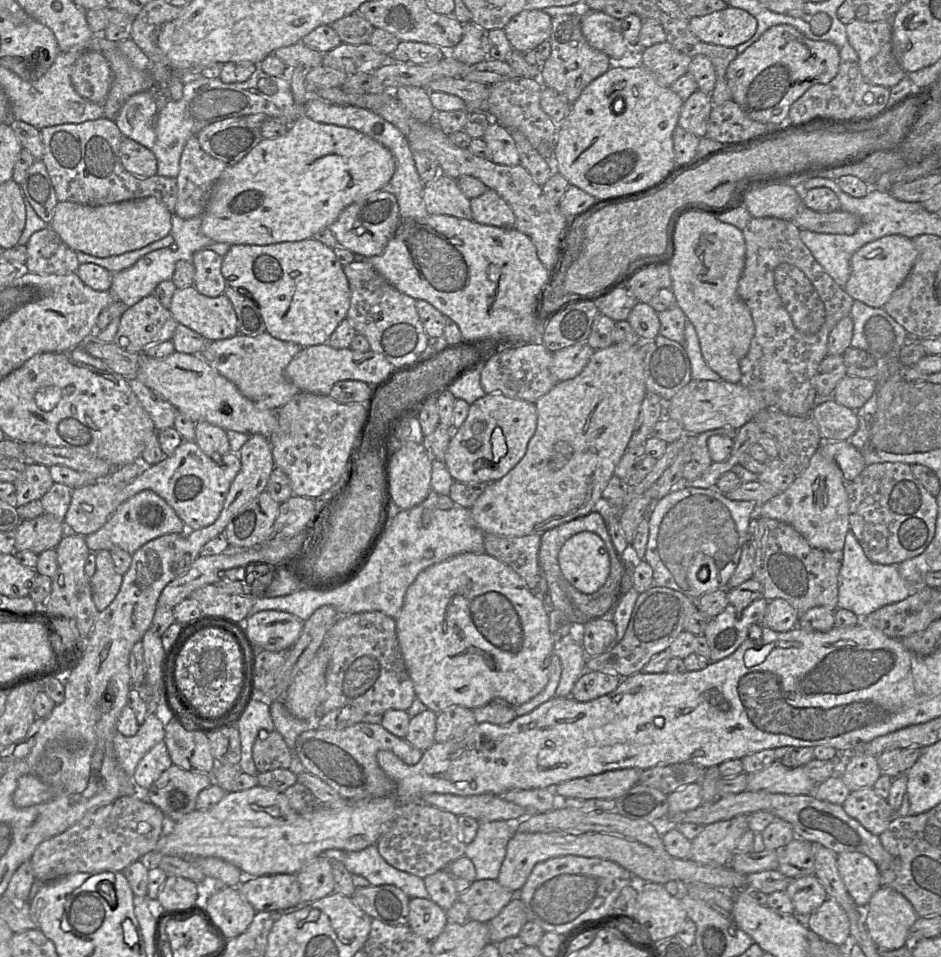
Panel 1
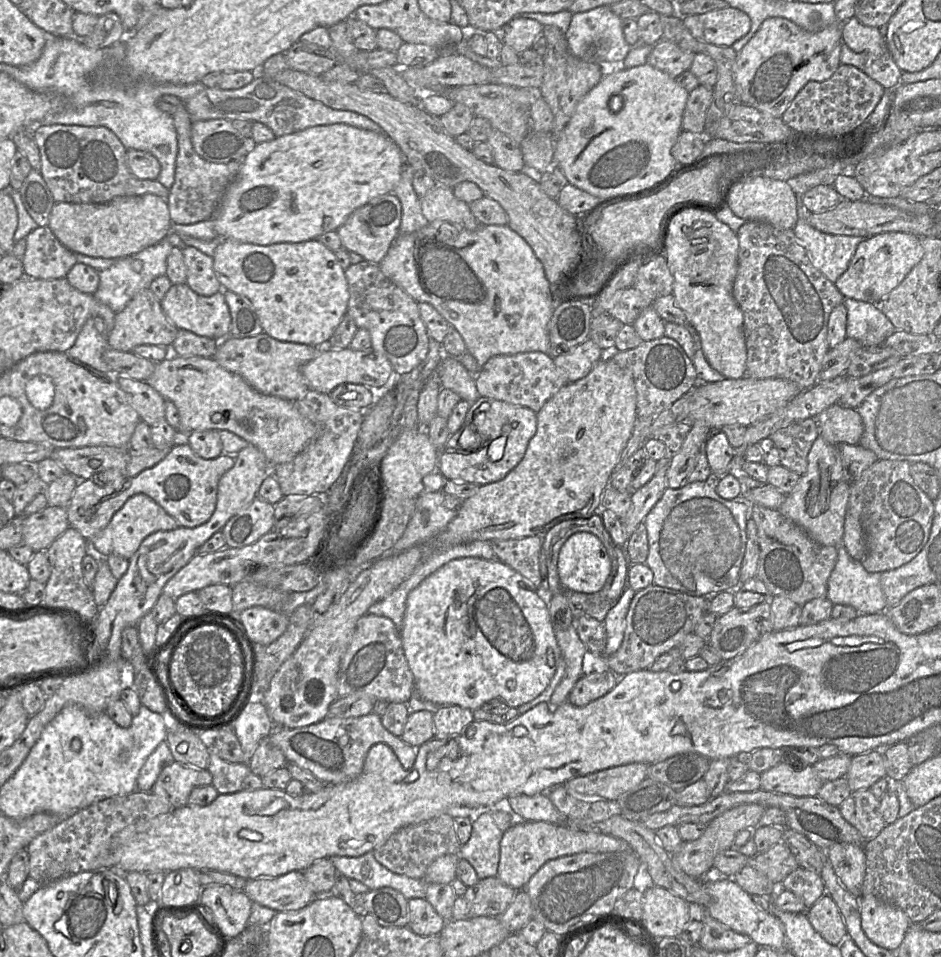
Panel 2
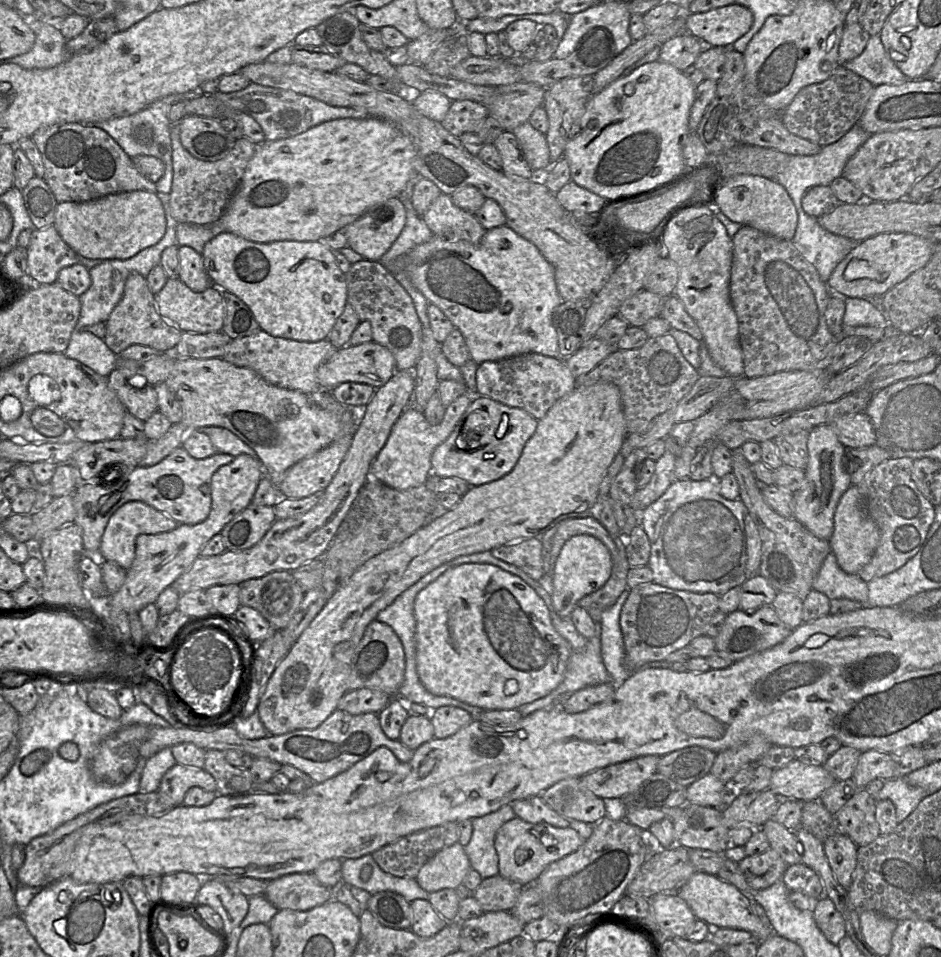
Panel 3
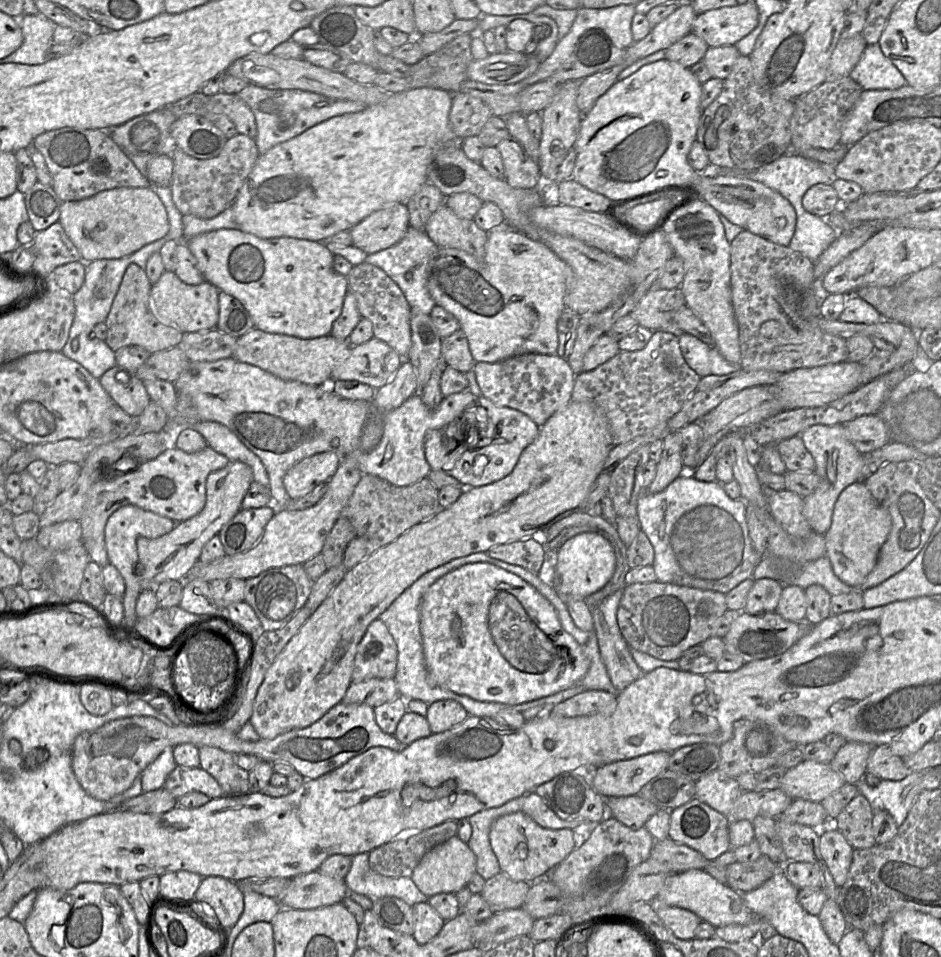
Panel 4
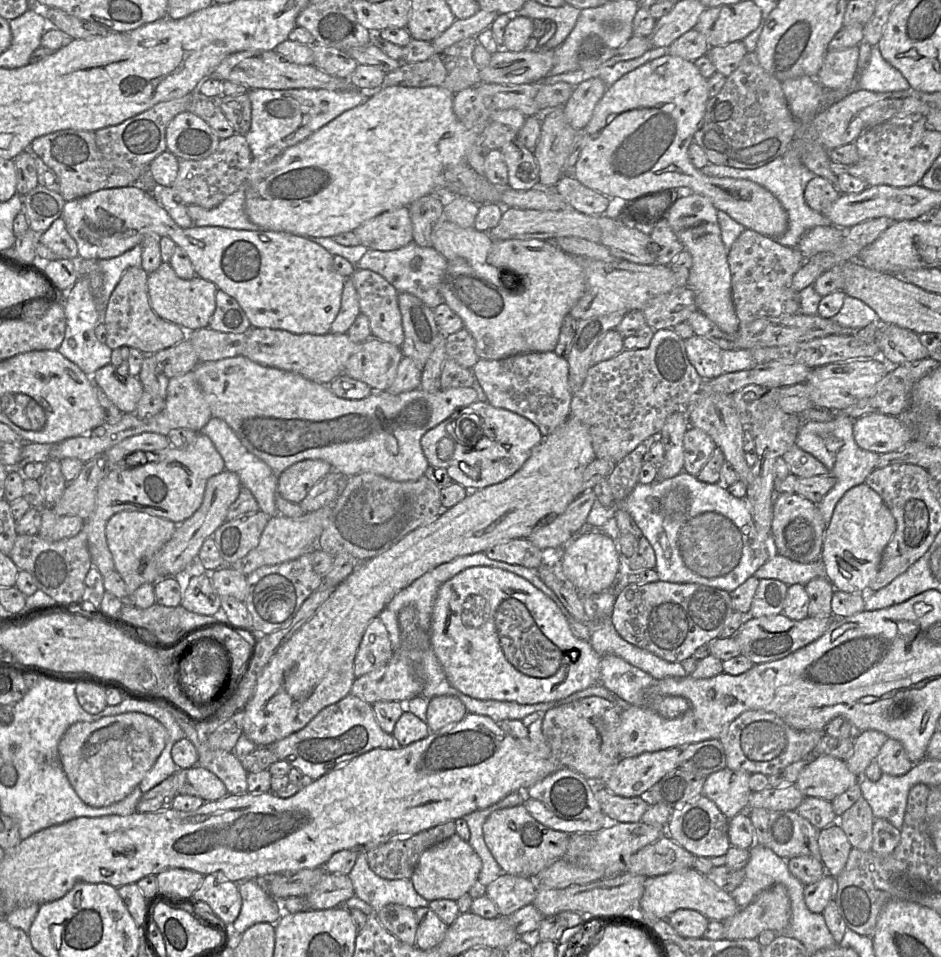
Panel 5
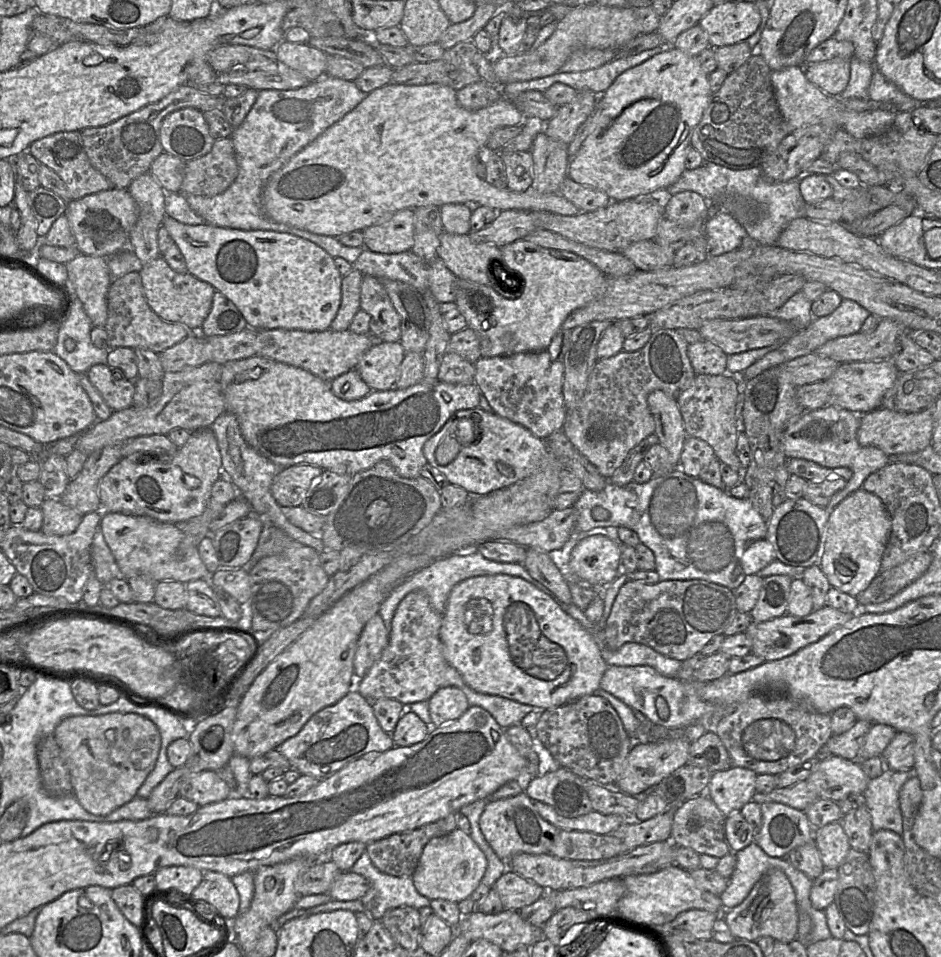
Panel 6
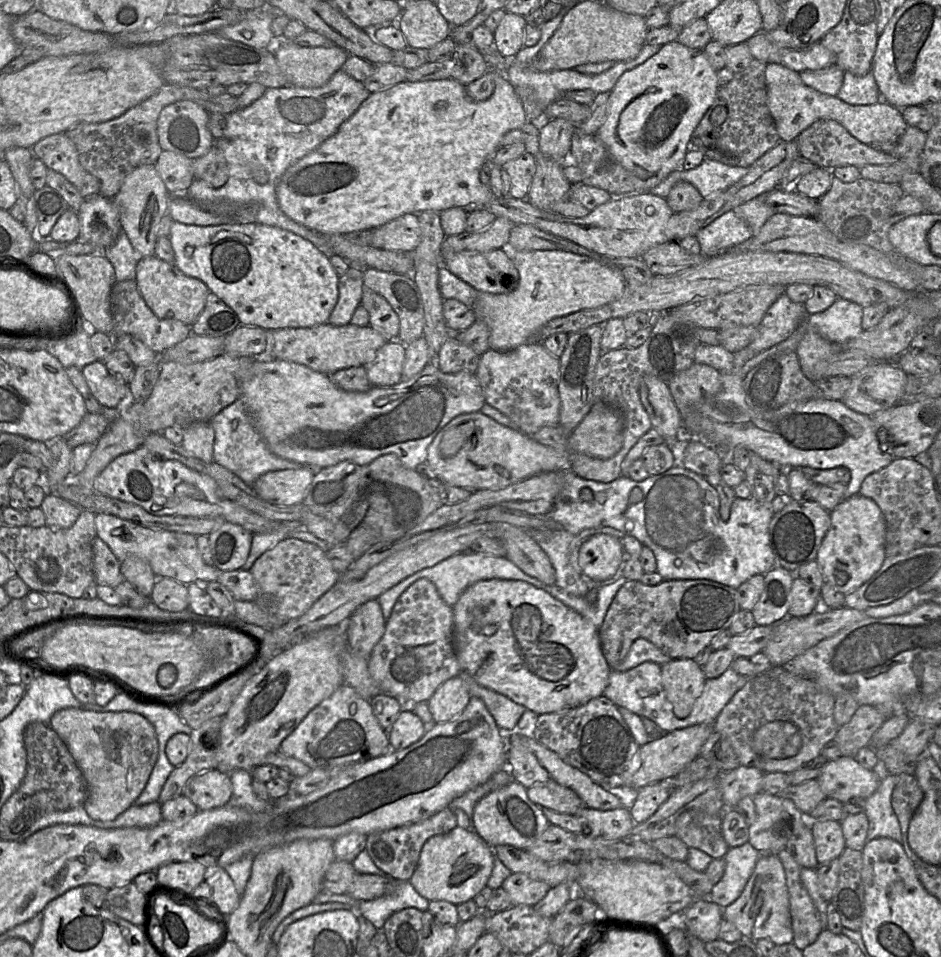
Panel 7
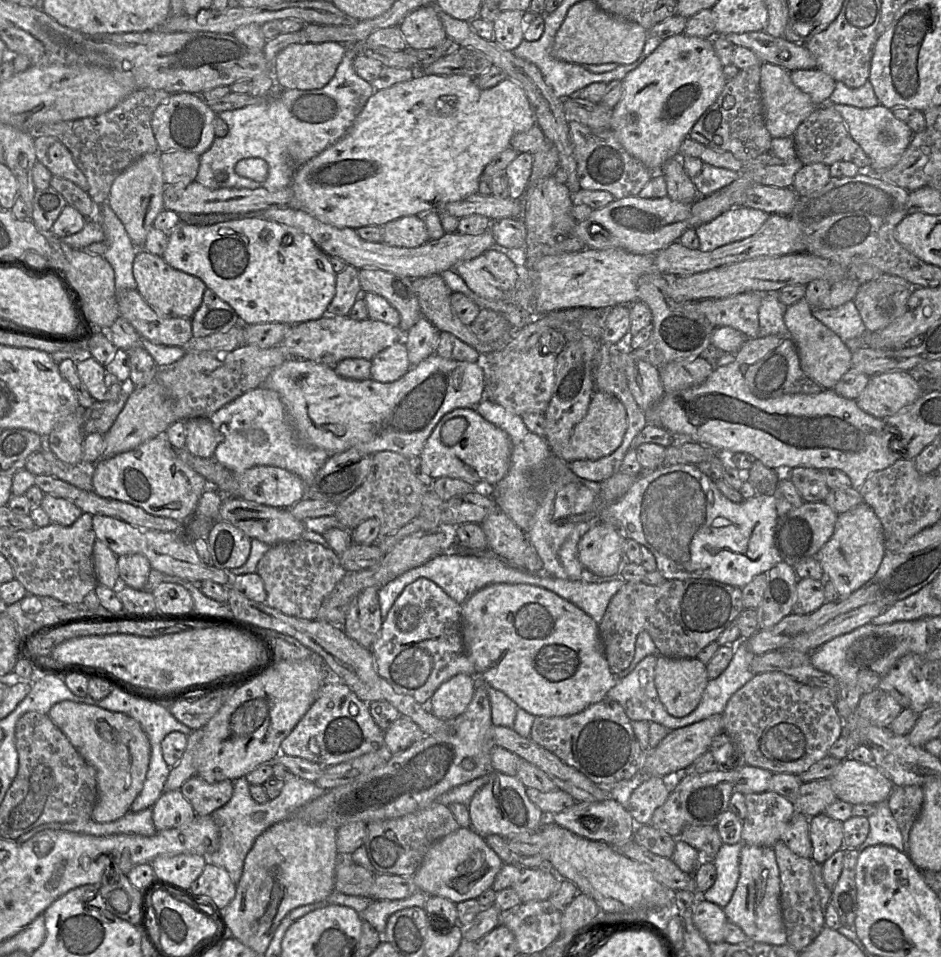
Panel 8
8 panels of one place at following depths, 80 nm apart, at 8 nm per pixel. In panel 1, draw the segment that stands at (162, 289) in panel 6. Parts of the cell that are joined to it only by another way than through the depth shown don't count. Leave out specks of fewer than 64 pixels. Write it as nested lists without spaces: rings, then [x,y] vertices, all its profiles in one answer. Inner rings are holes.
[[[194,286],[177,288],[169,311],[178,323],[201,334],[208,341],[228,339],[238,334],[237,315],[231,301],[224,294],[208,297],[199,293]]]

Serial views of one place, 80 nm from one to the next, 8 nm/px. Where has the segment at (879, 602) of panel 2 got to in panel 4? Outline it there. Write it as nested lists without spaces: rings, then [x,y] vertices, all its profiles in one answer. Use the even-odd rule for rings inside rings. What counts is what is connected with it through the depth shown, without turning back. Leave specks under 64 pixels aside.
[[[826,555],[805,564],[798,571],[795,578],[788,584],[797,585],[803,590],[813,584],[818,584],[824,587],[831,596],[846,594],[857,590],[847,585],[836,576],[831,562]]]

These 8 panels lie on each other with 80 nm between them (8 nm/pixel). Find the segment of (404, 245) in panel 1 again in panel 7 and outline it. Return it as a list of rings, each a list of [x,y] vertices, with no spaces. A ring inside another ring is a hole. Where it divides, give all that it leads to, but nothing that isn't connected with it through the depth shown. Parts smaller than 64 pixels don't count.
[[[559,250],[510,251],[518,271],[517,286],[507,294],[478,292],[471,305],[477,319],[486,323],[490,330],[489,346],[492,350],[506,351],[536,340],[538,331],[553,318],[566,316],[584,309],[593,309],[621,297],[627,287],[622,273],[588,256]]]

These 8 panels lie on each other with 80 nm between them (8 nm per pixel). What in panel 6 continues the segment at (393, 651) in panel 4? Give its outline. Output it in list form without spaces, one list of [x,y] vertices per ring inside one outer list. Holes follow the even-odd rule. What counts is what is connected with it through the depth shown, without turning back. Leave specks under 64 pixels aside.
[[[379,613],[364,626],[357,642],[354,656],[354,676],[362,679],[373,664],[381,657],[388,645],[389,633]]]

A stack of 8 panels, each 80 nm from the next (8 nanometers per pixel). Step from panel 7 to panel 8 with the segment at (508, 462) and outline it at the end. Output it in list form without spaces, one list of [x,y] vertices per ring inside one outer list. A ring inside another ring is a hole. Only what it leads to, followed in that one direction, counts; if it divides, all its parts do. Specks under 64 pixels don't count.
[[[456,408],[439,420],[419,457],[424,472],[434,480],[441,477],[462,479],[488,491],[506,476],[511,452],[511,440],[505,431],[485,420],[475,408]],[[459,417],[464,418],[468,426],[458,443],[447,446],[441,439],[442,428],[447,421]]]

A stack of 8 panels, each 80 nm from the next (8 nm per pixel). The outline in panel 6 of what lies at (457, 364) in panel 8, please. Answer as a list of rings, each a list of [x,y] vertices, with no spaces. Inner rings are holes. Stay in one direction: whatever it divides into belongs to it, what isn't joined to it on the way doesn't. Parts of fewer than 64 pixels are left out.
[[[258,355],[228,361],[222,371],[227,412],[237,417],[241,433],[252,448],[282,467],[309,464],[346,475],[354,475],[387,460],[401,477],[419,476],[421,468],[428,463],[423,454],[424,443],[456,411],[478,407],[481,396],[475,383],[451,384],[438,380],[433,384],[421,381],[405,389],[372,390],[361,399],[346,401],[333,394],[329,383],[303,368]]]

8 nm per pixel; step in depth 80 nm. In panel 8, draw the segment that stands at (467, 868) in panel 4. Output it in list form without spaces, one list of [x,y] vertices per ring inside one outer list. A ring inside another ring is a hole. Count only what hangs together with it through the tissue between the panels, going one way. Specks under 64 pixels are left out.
[[[459,827],[428,848],[413,880],[418,891],[425,895],[444,897],[457,904],[477,899],[490,889],[503,864],[484,837],[471,828]]]

